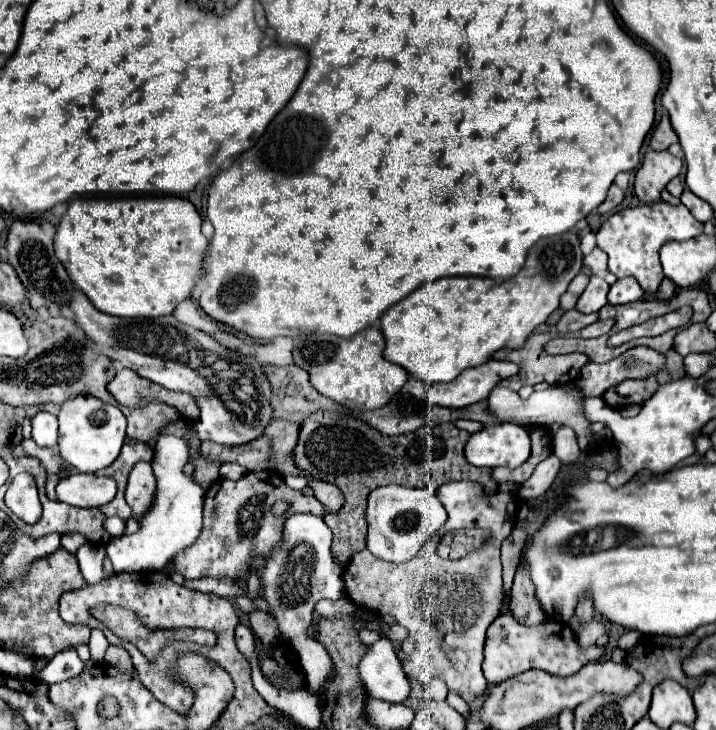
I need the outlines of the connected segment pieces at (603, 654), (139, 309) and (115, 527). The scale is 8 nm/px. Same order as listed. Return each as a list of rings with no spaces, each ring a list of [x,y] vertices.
[[[507,608],[493,620],[493,624],[487,630],[483,674],[489,684],[497,684],[497,682],[507,680],[509,676],[517,676],[529,668],[539,668],[539,670],[545,670],[545,672],[551,672],[557,676],[569,676],[589,662],[607,660],[607,658],[611,658],[611,656],[609,656],[607,648],[603,648],[603,646],[581,648],[575,634],[571,632],[571,628],[565,622],[547,618],[539,626],[525,626]]]
[[[117,196],[117,198],[73,198],[69,202],[67,212],[63,214],[59,226],[57,226],[57,234],[55,234],[55,256],[59,258],[59,262],[65,266],[69,278],[73,280],[73,284],[91,300],[93,306],[97,306],[101,312],[105,314],[113,314],[113,316],[123,316],[123,318],[157,318],[157,316],[165,316],[165,314],[173,314],[175,306],[181,304],[183,300],[187,300],[197,284],[197,280],[203,276],[205,266],[205,252],[207,252],[207,238],[201,234],[201,216],[195,210],[195,206],[187,200],[187,198],[179,198],[179,196]]]
[[[111,516],[105,520],[105,530],[111,534],[111,536],[121,536],[123,530],[125,530],[125,520],[119,518],[119,516]]]

